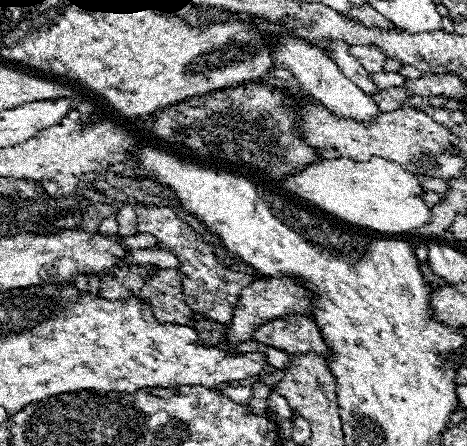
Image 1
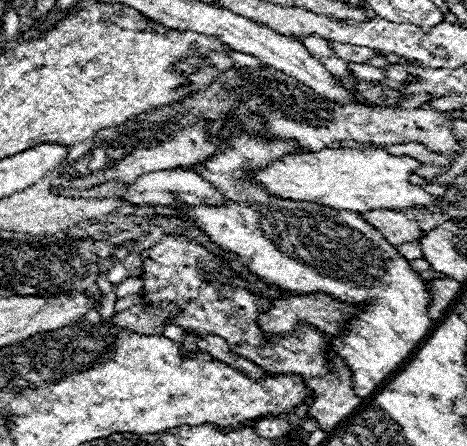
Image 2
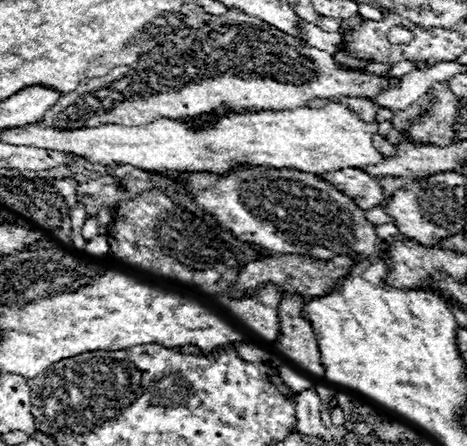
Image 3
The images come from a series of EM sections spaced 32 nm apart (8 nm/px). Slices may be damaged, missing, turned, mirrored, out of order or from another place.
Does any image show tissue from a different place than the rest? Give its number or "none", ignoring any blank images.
none

